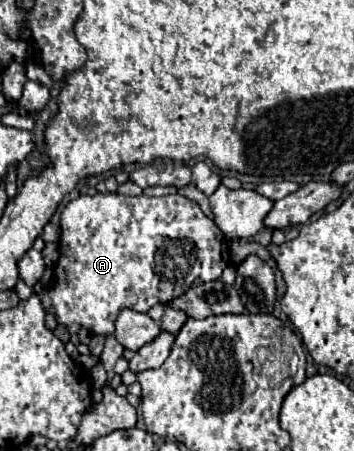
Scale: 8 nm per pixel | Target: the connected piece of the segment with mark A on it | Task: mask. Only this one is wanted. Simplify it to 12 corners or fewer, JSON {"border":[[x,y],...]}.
{"border":[[98,192],[38,298],[106,338],[230,264],[194,200]]}

